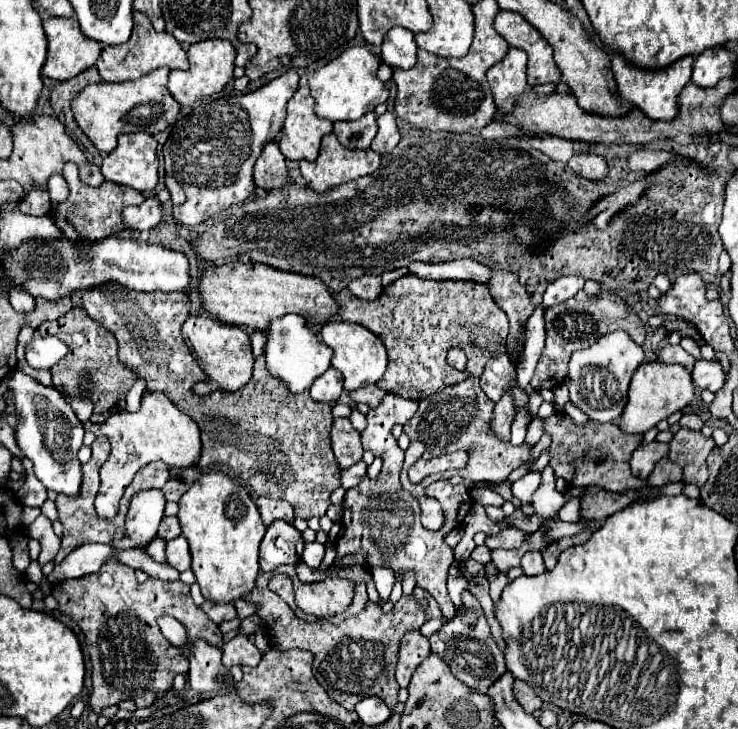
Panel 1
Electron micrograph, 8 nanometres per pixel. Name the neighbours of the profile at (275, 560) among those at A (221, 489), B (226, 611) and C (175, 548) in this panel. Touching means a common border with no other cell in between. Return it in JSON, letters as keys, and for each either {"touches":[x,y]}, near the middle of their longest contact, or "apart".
{"A":{"touches":[258,549]},"B":"apart","C":"apart"}

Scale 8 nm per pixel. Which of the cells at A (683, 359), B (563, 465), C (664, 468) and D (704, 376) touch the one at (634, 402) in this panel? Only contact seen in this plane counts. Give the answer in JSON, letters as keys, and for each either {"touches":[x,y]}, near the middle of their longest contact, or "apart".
{"A":{"touches":[673,363]},"B":{"touches":[628,432]},"C":"apart","D":{"touches":[692,378]}}

